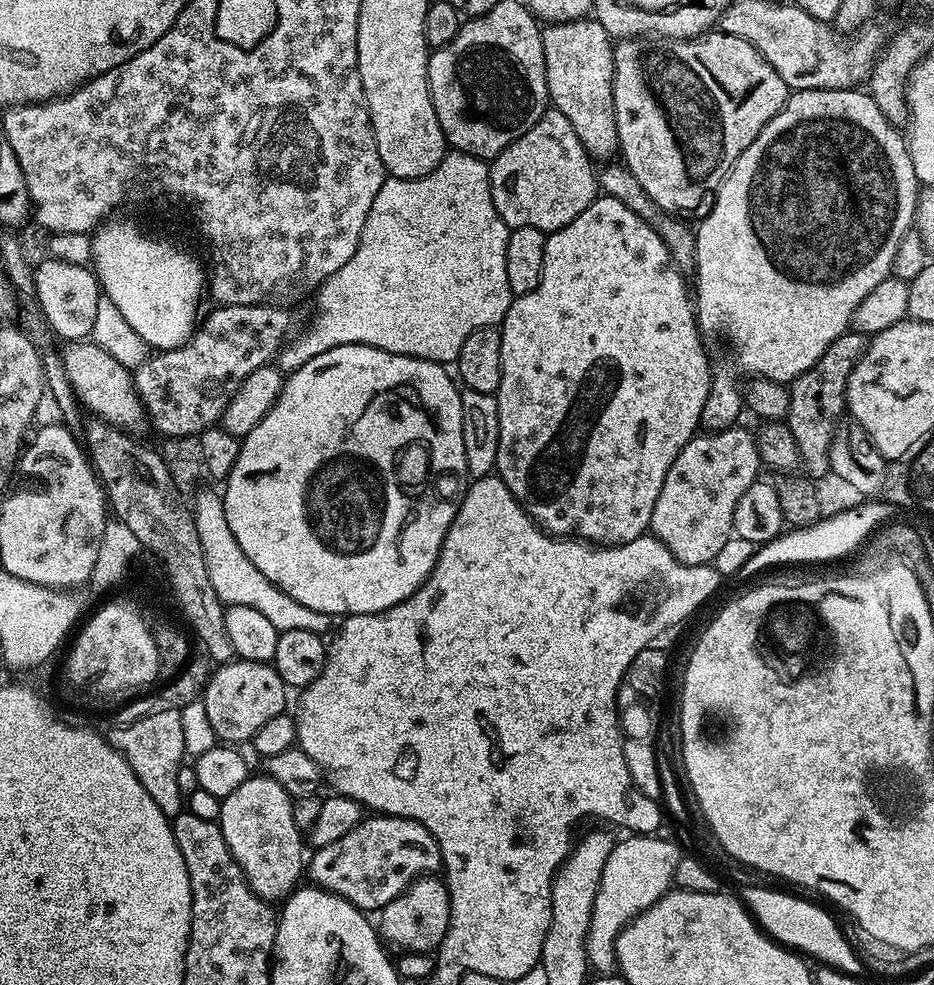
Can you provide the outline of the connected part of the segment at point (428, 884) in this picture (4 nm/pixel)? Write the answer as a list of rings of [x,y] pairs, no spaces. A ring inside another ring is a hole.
[[[432,874],[425,875],[423,878],[417,878],[409,884],[401,896],[394,897],[384,908],[379,909],[380,924],[378,920],[378,932],[389,945],[393,944],[396,948],[401,948],[404,952],[428,952],[439,949],[444,943],[444,935],[448,929],[448,923],[452,915],[450,914],[450,902],[452,899],[448,896],[448,886],[443,879],[437,878]]]

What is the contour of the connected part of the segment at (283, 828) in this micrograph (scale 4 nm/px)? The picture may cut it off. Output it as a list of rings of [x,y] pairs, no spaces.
[[[249,775],[248,780],[242,782],[242,786],[238,786],[238,790],[234,790],[234,794],[223,797],[219,801],[218,823],[222,830],[222,838],[226,838],[226,846],[230,846],[246,882],[252,887],[252,893],[260,900],[283,902],[296,891],[301,883],[300,875],[302,877],[305,875],[306,852],[304,856],[304,848],[306,849],[306,840],[302,835],[302,829],[294,826],[293,797],[289,796],[286,789],[270,776],[259,775]]]

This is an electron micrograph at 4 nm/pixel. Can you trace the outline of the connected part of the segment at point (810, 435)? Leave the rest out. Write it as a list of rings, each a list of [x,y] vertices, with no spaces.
[[[855,330],[843,332],[830,346],[826,346],[826,354],[810,366],[800,377],[792,381],[788,388],[790,406],[786,423],[790,434],[794,434],[794,442],[798,444],[800,468],[803,475],[813,482],[820,480],[830,472],[830,446],[832,435],[846,412],[848,379],[854,370],[856,361],[864,352],[866,340]]]

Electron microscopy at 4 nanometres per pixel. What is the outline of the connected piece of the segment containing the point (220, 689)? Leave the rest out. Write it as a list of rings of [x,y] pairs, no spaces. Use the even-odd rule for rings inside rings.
[[[233,658],[209,675],[202,701],[217,738],[224,742],[248,742],[258,729],[270,722],[270,718],[285,715],[288,695],[288,685],[282,682],[271,663]]]

